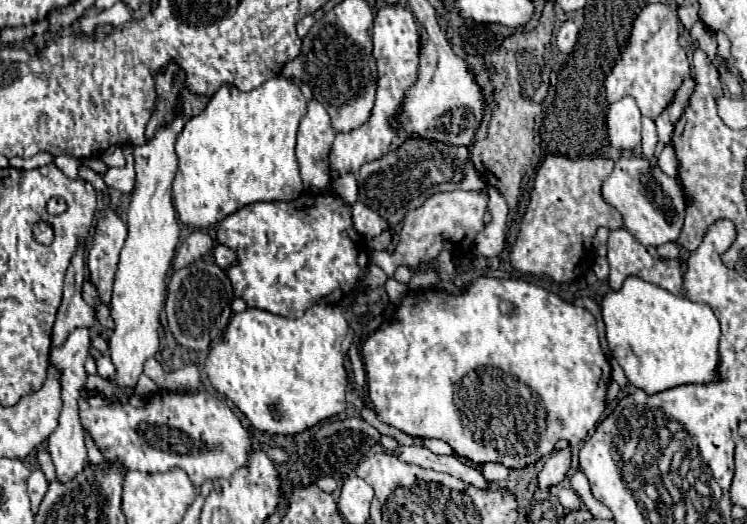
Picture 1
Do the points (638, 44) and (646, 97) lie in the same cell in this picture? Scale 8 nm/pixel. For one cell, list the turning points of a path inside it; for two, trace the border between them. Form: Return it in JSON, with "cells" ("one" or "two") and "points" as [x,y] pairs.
{"cells":"one","points":[[646,87]]}

